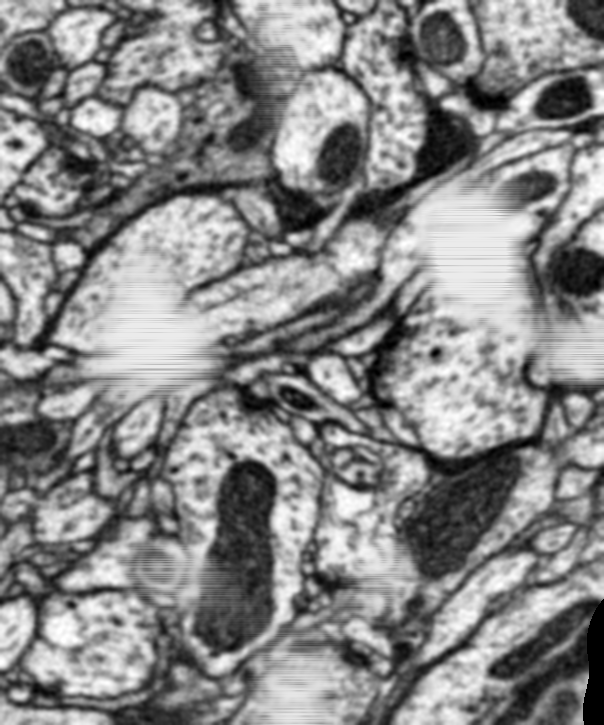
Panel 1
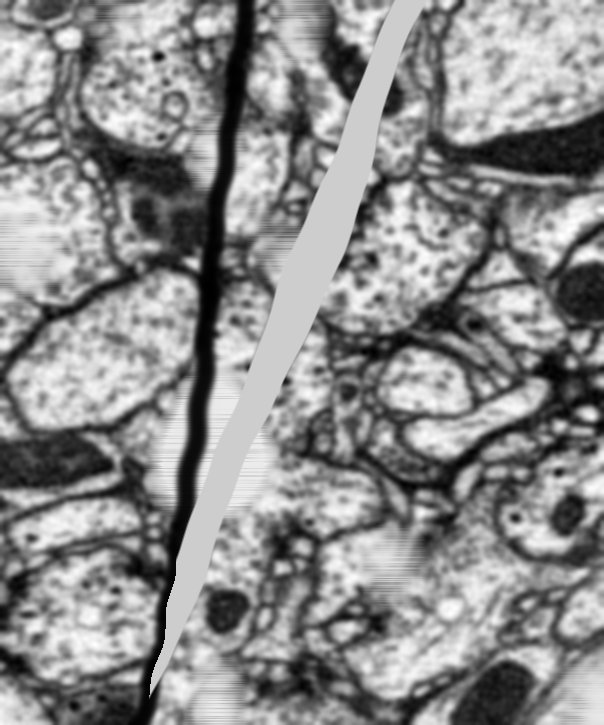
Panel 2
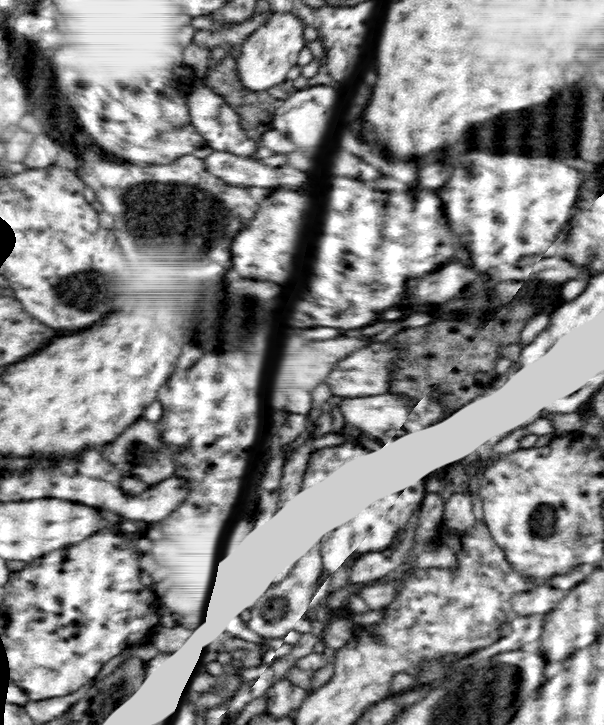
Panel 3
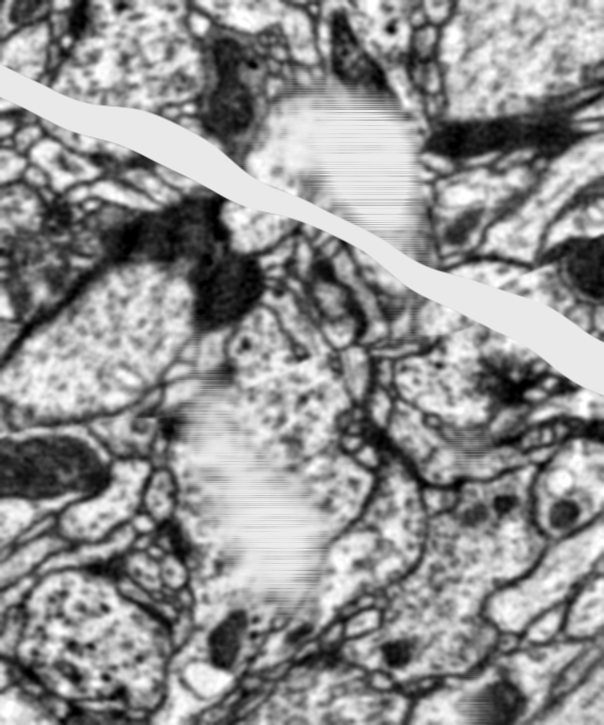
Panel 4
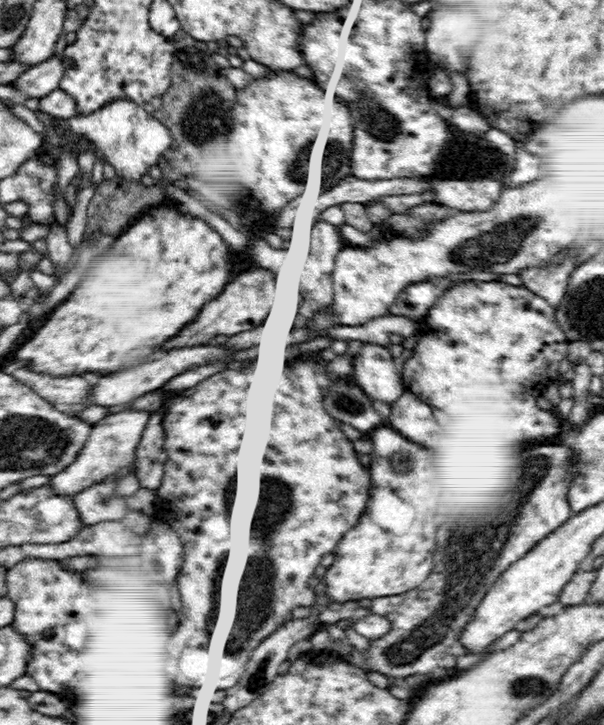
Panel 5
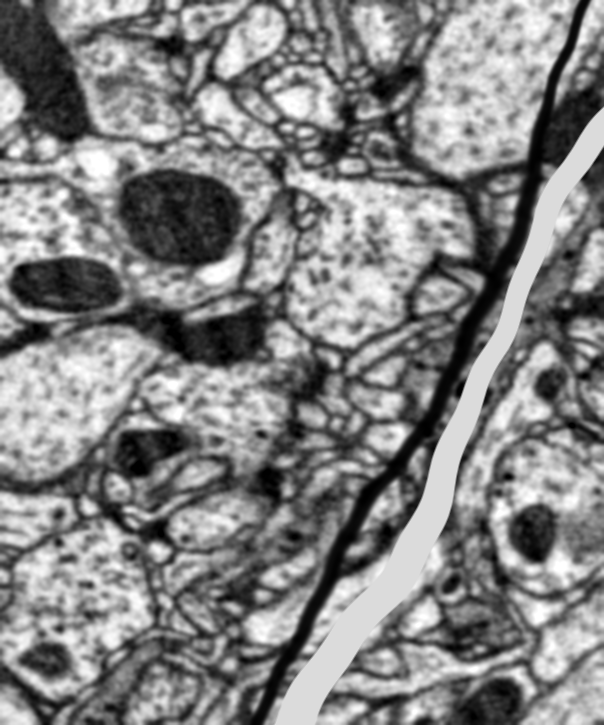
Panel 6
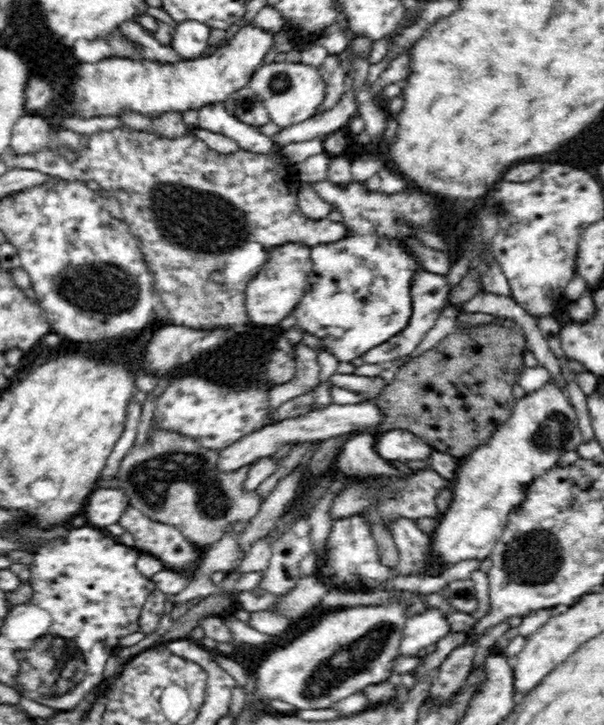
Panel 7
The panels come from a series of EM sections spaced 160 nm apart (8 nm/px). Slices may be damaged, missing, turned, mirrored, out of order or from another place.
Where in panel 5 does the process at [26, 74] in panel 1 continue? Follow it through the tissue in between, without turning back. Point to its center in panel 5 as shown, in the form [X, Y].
[6, 29]

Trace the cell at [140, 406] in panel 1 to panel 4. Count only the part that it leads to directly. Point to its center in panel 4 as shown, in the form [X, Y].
[88, 522]

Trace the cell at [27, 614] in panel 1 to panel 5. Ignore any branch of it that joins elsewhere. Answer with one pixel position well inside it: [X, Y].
[1, 657]

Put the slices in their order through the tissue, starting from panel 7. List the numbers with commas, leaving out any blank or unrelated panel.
7, 6, 3, 2, 4, 5, 1

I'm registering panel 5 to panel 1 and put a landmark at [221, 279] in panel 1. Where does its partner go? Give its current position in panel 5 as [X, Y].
[227, 277]

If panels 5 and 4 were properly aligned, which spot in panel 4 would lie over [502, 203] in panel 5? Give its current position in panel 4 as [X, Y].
[477, 176]

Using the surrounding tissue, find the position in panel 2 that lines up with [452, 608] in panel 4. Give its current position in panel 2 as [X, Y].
[452, 605]

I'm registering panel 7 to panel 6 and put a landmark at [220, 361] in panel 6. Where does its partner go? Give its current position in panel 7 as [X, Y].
[220, 368]

